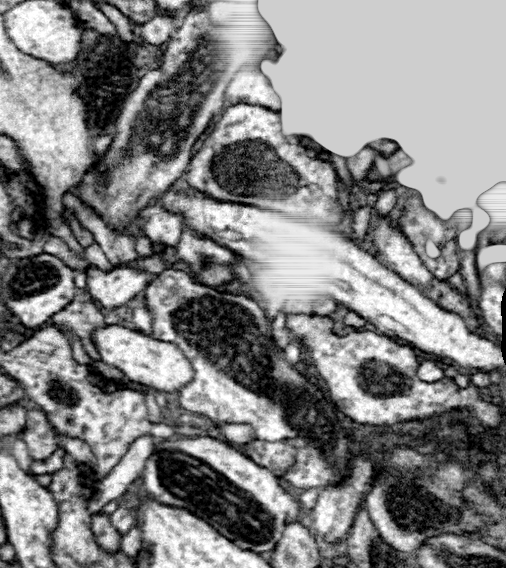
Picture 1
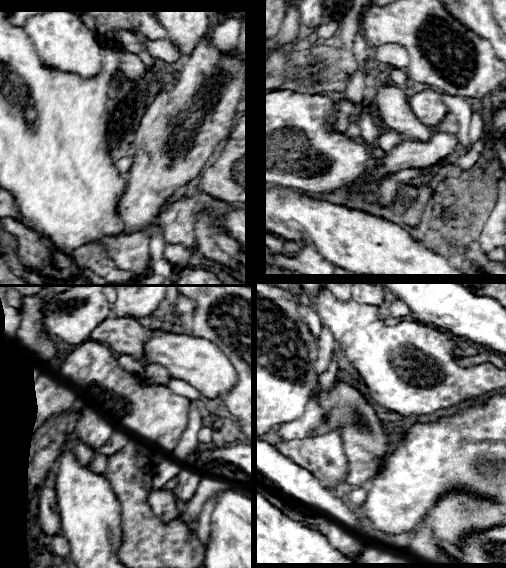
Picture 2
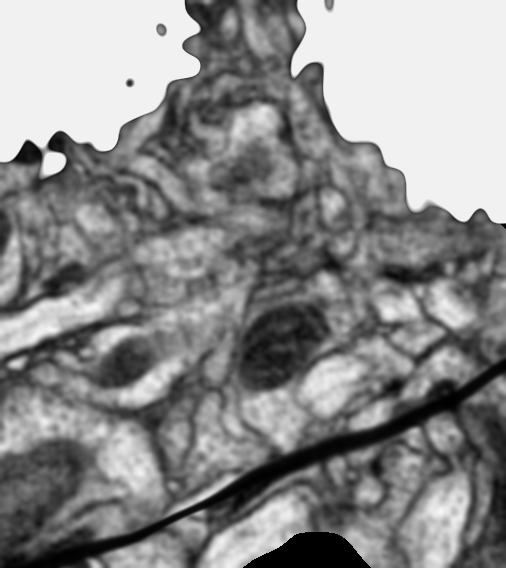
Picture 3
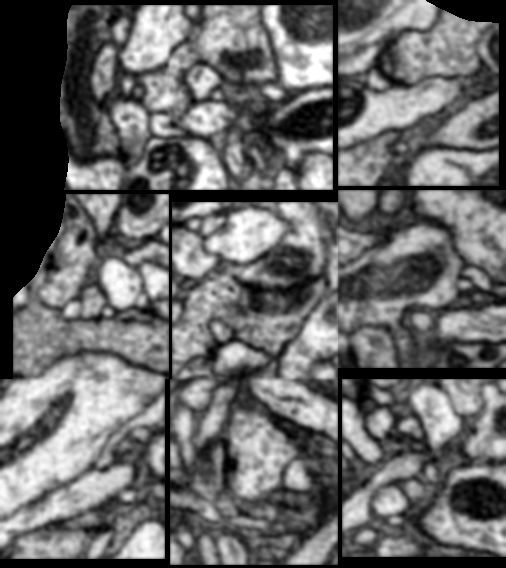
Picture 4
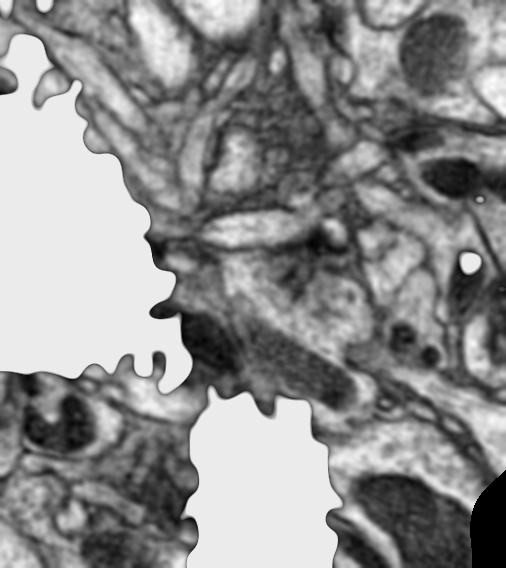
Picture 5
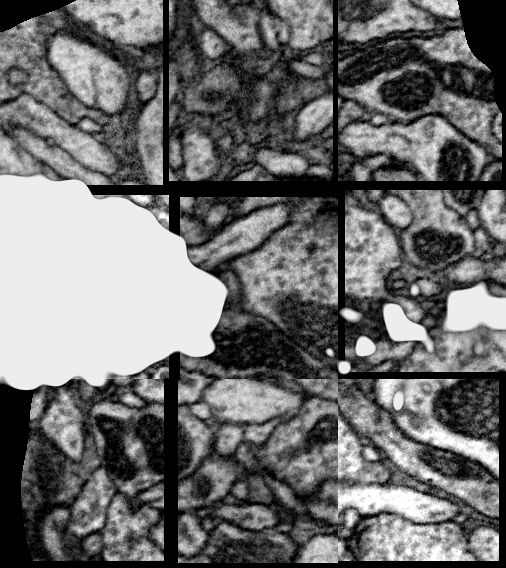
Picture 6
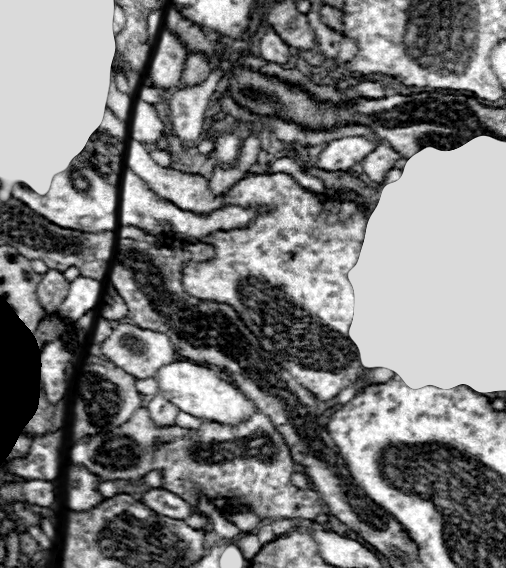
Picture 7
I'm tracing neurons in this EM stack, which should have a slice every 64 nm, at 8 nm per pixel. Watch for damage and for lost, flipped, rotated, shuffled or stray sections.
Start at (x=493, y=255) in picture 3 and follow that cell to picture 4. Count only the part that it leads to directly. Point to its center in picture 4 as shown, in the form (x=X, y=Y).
(x=72, y=310)

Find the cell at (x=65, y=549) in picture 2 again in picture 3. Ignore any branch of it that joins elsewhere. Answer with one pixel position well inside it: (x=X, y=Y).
(x=471, y=536)

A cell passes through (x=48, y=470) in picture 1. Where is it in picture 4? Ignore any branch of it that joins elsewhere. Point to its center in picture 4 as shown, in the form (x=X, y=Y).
(x=162, y=124)

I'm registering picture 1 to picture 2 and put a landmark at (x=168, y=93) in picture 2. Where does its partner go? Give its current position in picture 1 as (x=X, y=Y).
(x=154, y=77)

